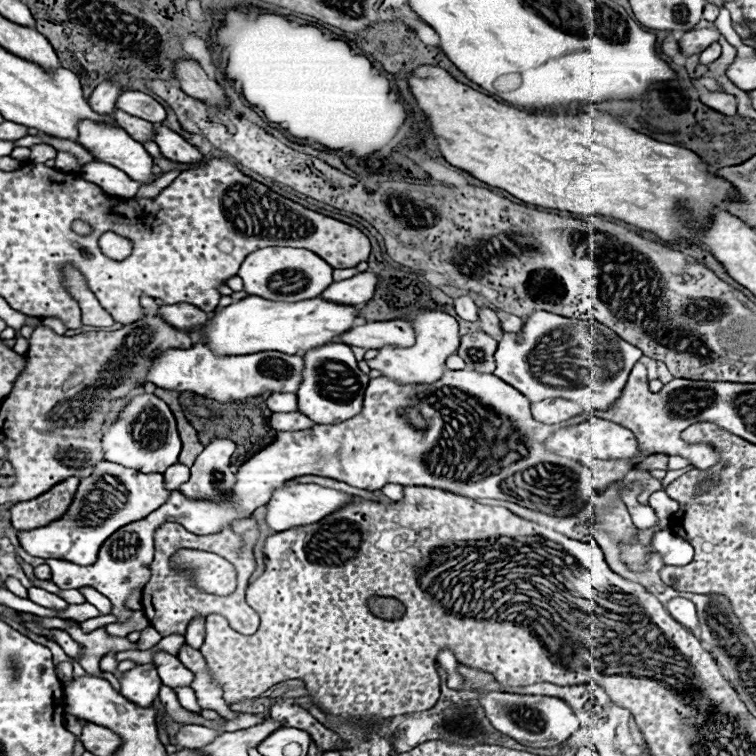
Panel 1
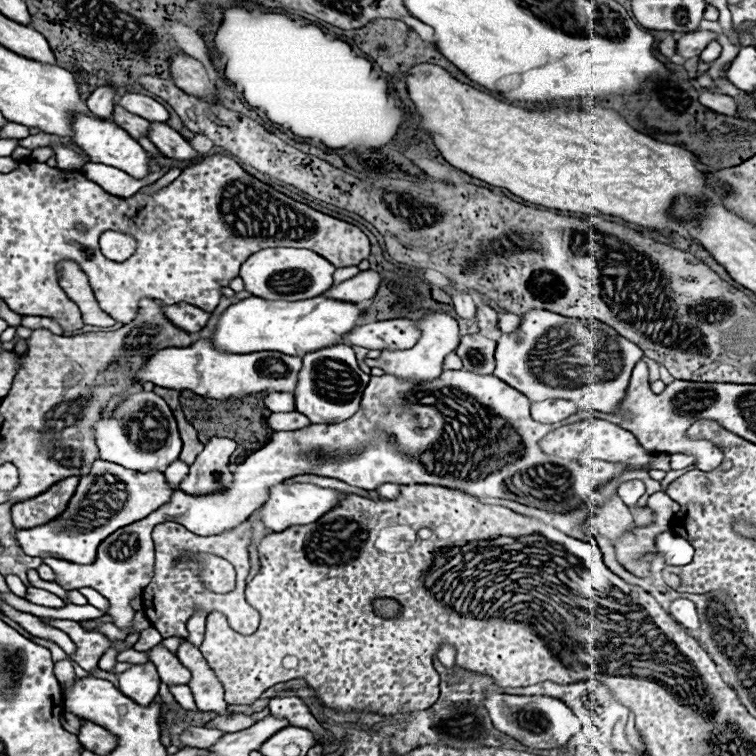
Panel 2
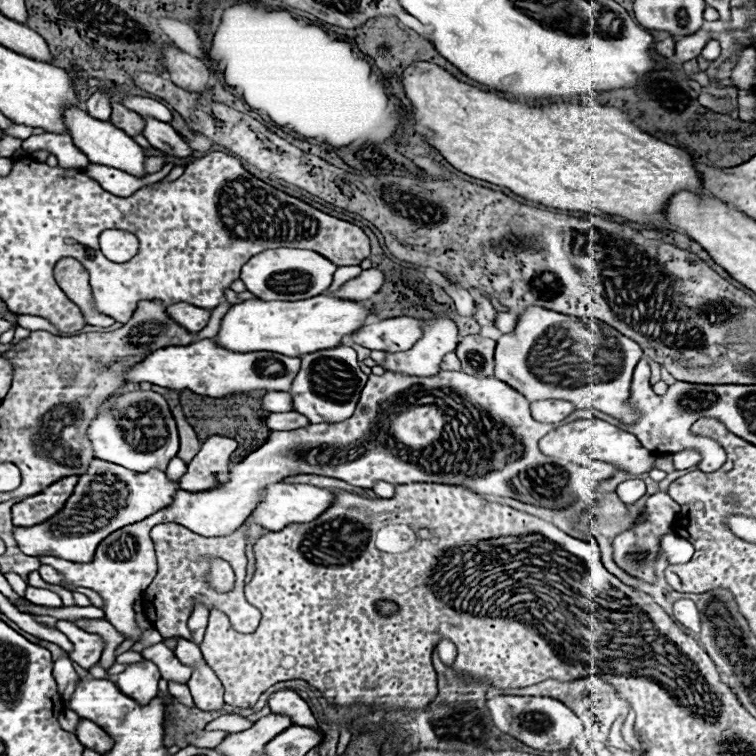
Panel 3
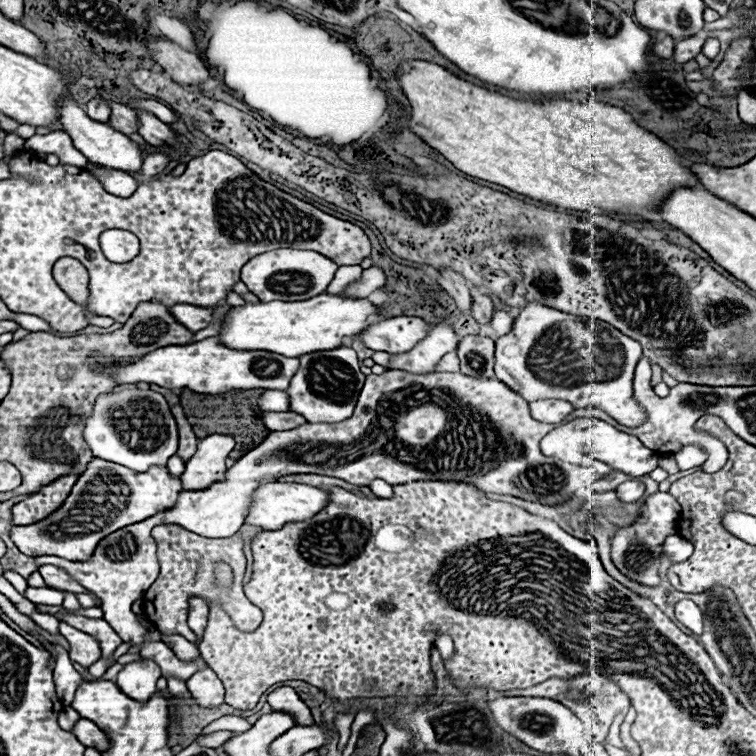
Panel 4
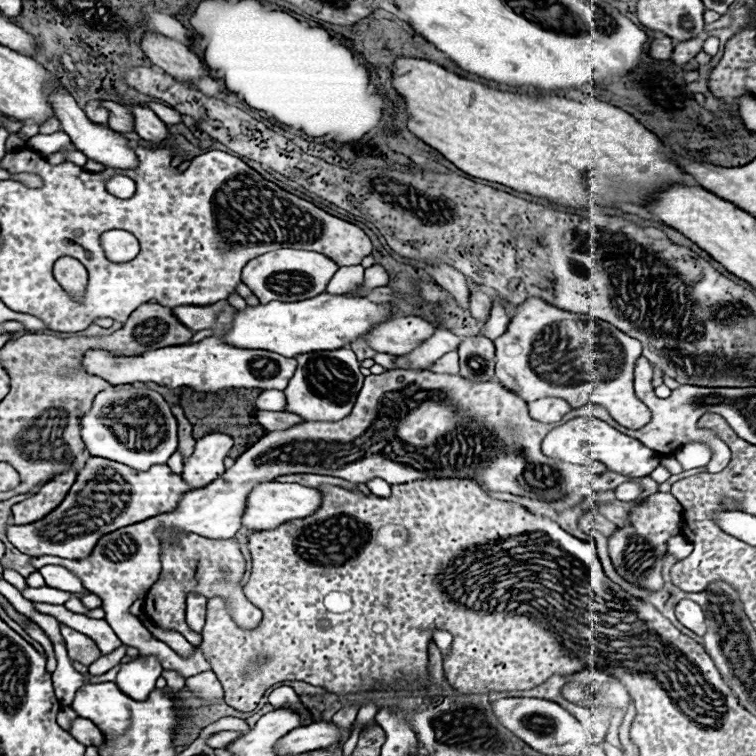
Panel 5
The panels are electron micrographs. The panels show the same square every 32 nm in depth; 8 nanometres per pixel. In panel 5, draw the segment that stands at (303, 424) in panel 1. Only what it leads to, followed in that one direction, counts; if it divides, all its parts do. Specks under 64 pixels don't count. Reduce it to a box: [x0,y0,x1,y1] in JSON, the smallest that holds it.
[256,412,302,430]

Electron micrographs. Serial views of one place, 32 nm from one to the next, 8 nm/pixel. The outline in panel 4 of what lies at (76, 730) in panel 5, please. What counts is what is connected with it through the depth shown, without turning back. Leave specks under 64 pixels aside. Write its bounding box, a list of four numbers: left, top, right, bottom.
[72,718,110,752]

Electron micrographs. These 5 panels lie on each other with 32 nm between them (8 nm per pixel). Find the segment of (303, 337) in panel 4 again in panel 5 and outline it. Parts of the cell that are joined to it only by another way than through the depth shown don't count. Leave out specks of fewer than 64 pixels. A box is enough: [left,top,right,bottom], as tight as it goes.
[222,294,390,358]

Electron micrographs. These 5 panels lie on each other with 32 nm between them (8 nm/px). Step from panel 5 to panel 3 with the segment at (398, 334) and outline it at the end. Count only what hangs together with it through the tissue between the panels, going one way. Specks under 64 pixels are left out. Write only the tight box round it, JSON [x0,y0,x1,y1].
[350,316,422,352]

